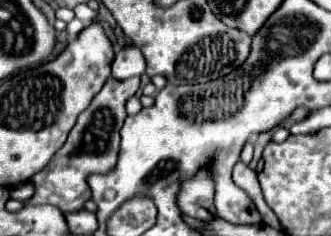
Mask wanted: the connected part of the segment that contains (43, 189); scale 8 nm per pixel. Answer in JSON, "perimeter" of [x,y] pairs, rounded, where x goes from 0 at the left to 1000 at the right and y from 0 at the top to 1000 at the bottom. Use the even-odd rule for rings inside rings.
{"perimeter":[[[414,322],[372,347],[341,331],[323,339],[311,381],[269,441],[269,458],[233,500],[233,525],[221,534],[202,602],[166,644],[154,686],[136,703],[136,720],[100,746],[106,822],[88,847],[76,847],[76,864],[100,864],[100,873],[154,864],[154,873],[172,873],[190,907],[251,890],[257,856],[275,839],[263,754],[275,737],[323,737],[353,695],[360,593],[366,593],[360,551],[384,500],[378,432],[414,390],[414,373],[420,373]]]}

